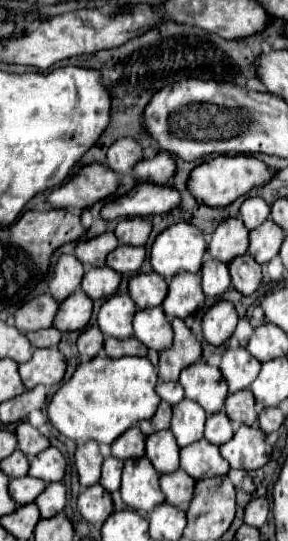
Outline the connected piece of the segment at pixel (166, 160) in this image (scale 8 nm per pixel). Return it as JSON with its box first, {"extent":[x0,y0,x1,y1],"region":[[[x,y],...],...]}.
{"extent":[134,152,178,184],"region":[[[168,152],[156,154],[154,158],[146,158],[134,166],[134,174],[140,178],[140,182],[152,182],[152,184],[170,184],[178,166],[172,160]]]}

